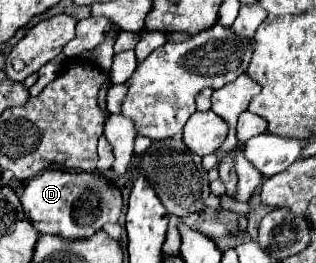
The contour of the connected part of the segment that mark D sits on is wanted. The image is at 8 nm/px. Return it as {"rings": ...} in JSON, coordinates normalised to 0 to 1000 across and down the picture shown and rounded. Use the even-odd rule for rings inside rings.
{"rings":[[[142,646],[111,669],[66,738],[79,814],[123,890],[168,890],[212,913],[282,905],[339,844],[370,844],[389,791],[377,722],[313,662]]]}

